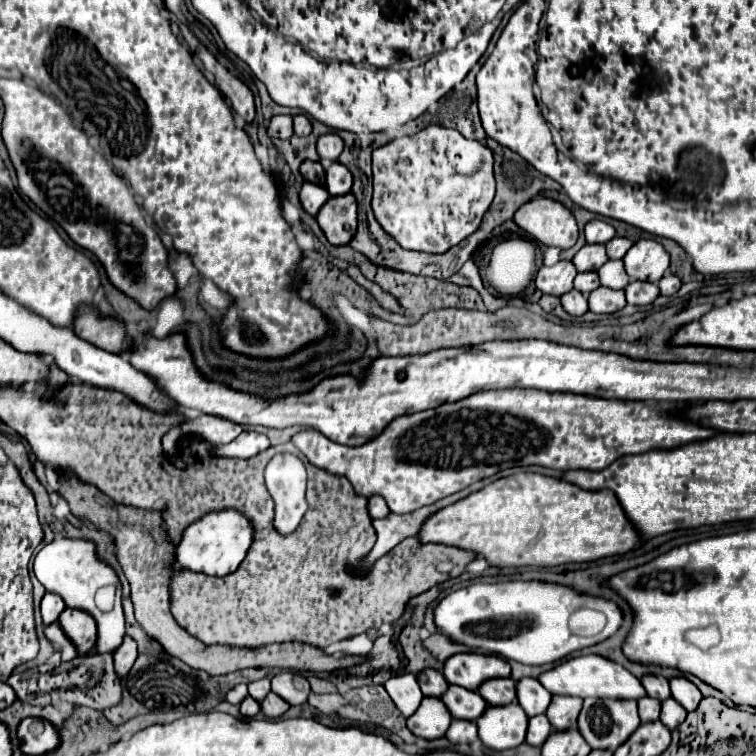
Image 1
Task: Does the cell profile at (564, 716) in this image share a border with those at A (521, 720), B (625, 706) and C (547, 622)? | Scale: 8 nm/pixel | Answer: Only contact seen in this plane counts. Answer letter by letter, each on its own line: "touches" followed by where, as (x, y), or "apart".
A: apart
B: touches (580, 712)
C: apart

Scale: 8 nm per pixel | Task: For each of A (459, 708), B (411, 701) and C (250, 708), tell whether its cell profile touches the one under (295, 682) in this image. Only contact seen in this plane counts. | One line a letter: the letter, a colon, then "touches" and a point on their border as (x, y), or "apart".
A: apart
B: apart
C: apart

